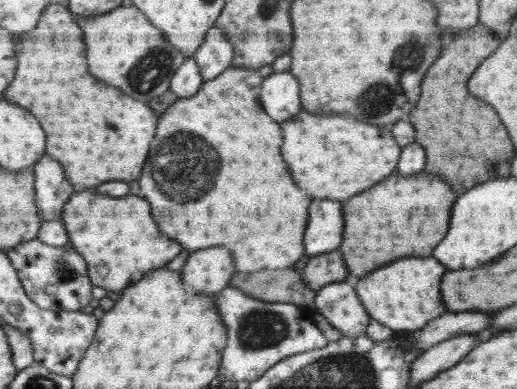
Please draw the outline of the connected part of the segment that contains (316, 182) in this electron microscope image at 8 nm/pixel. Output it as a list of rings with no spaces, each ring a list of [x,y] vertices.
[[[300,112],[280,126],[284,132],[282,156],[292,172],[292,178],[314,198],[342,202],[362,190],[368,190],[394,172],[402,150],[388,128],[364,124],[348,114],[316,116]]]

